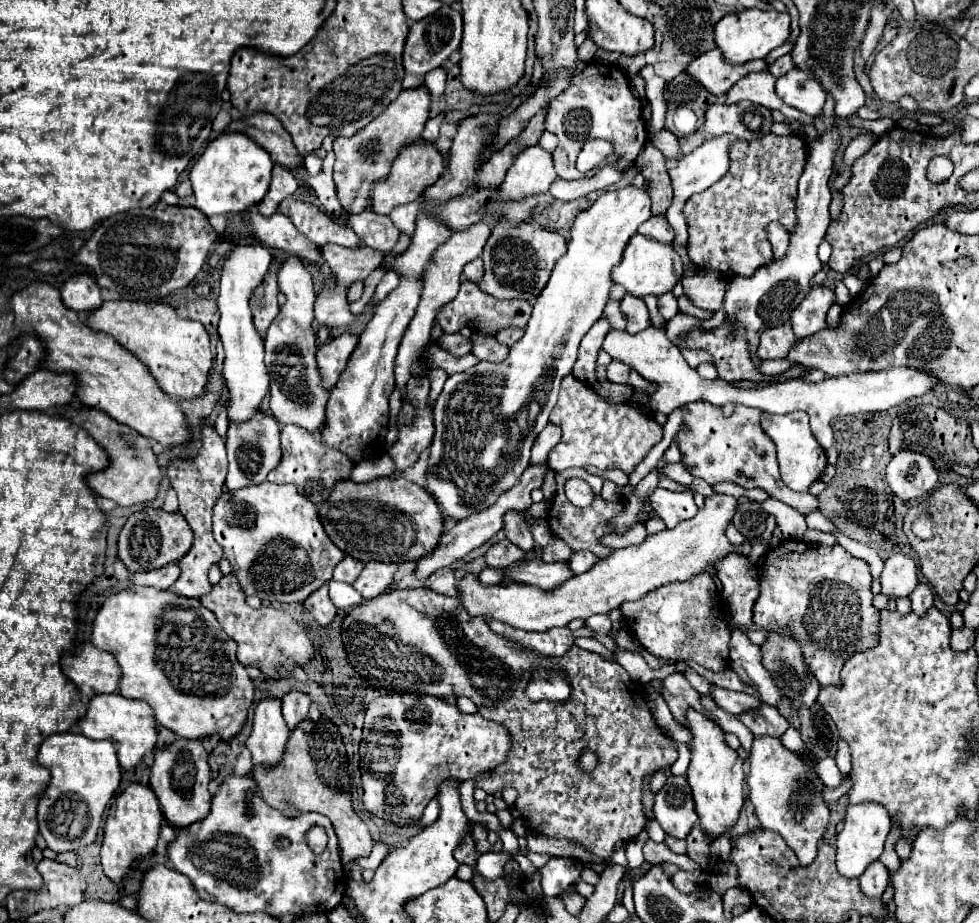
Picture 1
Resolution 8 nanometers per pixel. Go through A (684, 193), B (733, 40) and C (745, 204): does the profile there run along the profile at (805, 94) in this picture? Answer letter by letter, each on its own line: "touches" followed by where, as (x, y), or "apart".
A: apart
B: apart
C: apart

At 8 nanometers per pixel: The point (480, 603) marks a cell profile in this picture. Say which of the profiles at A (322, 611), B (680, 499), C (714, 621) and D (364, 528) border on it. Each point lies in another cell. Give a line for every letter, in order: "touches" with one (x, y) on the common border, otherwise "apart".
A: apart
B: touches (683, 520)
C: touches (666, 584)
D: apart

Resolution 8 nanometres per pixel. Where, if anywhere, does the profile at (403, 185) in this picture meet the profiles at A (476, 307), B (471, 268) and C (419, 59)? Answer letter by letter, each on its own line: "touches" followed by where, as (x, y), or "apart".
A: apart
B: apart
C: apart

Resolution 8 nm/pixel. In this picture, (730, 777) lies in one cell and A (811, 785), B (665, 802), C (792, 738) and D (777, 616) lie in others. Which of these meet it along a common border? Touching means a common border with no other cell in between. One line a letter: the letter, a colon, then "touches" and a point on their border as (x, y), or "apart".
A: touches (745, 781)
B: touches (692, 797)
C: apart
D: apart

